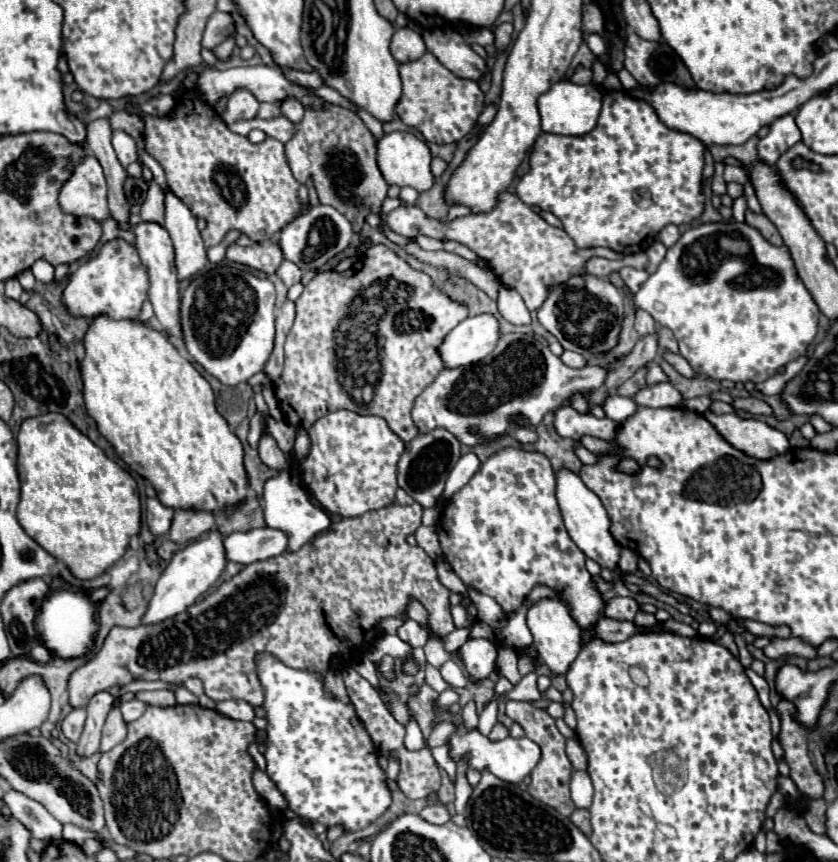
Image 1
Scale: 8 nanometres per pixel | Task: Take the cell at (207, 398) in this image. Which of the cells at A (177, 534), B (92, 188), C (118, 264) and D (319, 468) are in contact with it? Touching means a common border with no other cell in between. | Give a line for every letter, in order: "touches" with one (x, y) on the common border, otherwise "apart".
A: touches (197, 508)
B: apart
C: touches (112, 317)
D: apart

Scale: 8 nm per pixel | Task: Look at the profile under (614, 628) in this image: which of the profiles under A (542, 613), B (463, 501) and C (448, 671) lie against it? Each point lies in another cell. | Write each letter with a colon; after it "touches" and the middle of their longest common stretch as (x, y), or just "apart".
A: touches (580, 637)
B: touches (593, 624)
C: apart

